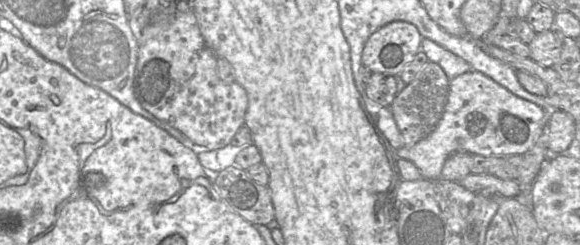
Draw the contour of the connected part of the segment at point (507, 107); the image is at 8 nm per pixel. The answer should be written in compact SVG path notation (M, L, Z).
M471 69L451 79L447 105L435 130L418 143L403 146L396 151L396 156L413 162L423 178L440 179L446 160L458 151L482 156L524 155L535 145L547 122L548 113L542 107L518 97L483 73Z

